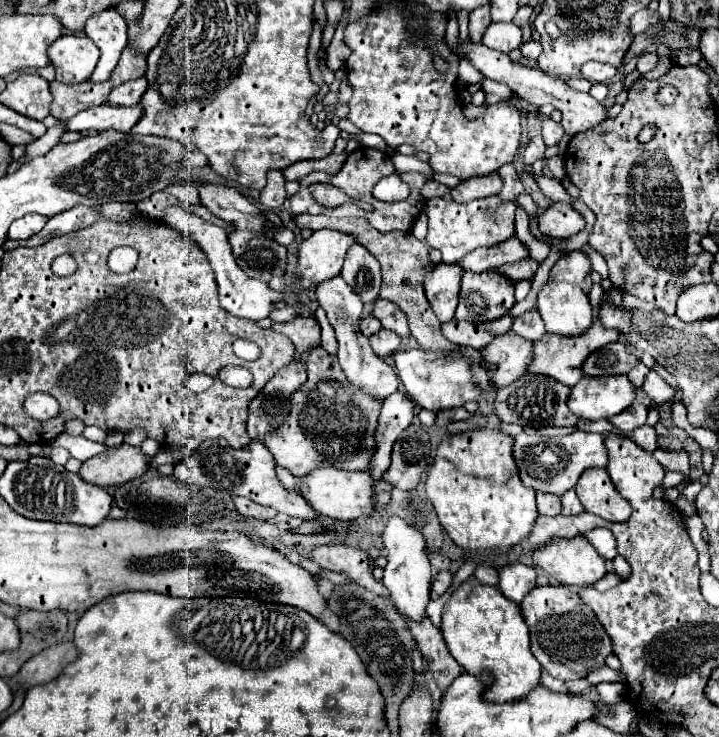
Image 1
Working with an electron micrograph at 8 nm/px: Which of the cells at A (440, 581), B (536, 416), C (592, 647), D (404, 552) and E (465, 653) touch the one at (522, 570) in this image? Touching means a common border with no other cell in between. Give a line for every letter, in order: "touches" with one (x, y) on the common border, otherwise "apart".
A: apart
B: apart
C: touches (527, 594)
D: apart
E: touches (506, 597)

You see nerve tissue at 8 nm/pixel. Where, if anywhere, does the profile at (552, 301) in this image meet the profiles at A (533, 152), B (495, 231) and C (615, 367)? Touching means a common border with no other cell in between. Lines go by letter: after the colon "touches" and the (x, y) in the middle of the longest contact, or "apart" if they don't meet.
A: apart
B: apart
C: apart

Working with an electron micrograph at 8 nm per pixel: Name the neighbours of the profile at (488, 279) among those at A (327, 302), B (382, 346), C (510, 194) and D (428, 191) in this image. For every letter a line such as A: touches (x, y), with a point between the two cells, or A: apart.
A: apart
B: apart
C: apart
D: apart

